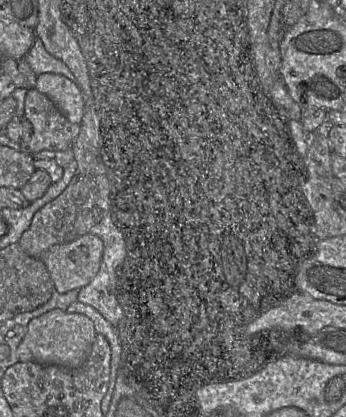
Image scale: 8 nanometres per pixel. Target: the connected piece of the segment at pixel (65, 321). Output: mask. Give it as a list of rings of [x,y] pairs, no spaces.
[[[53,309],[28,324],[27,333],[17,348],[19,362],[79,368],[88,359],[96,335],[94,323],[87,316]]]

